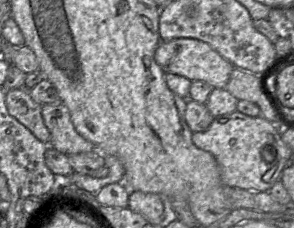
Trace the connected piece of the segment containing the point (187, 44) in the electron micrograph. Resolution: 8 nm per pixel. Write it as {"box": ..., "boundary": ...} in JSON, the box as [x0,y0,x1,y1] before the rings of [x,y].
{"box":[154,38,235,89],"boundary":[[[176,38],[161,41],[154,55],[155,61],[165,73],[183,76],[190,81],[204,81],[213,88],[225,89],[235,68],[209,44],[194,38]]]}

